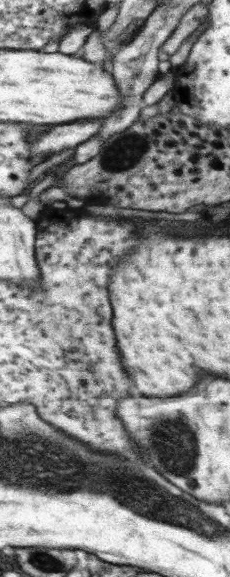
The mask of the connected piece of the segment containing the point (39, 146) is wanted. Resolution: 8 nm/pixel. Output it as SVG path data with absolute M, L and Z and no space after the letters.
M93 118L91 122L75 122L75 124L61 124L53 126L45 136L39 136L29 144L29 150L33 150L33 164L39 164L43 154L59 153L59 148L73 148L75 144L81 144L89 136L93 136L101 128L103 118Z

